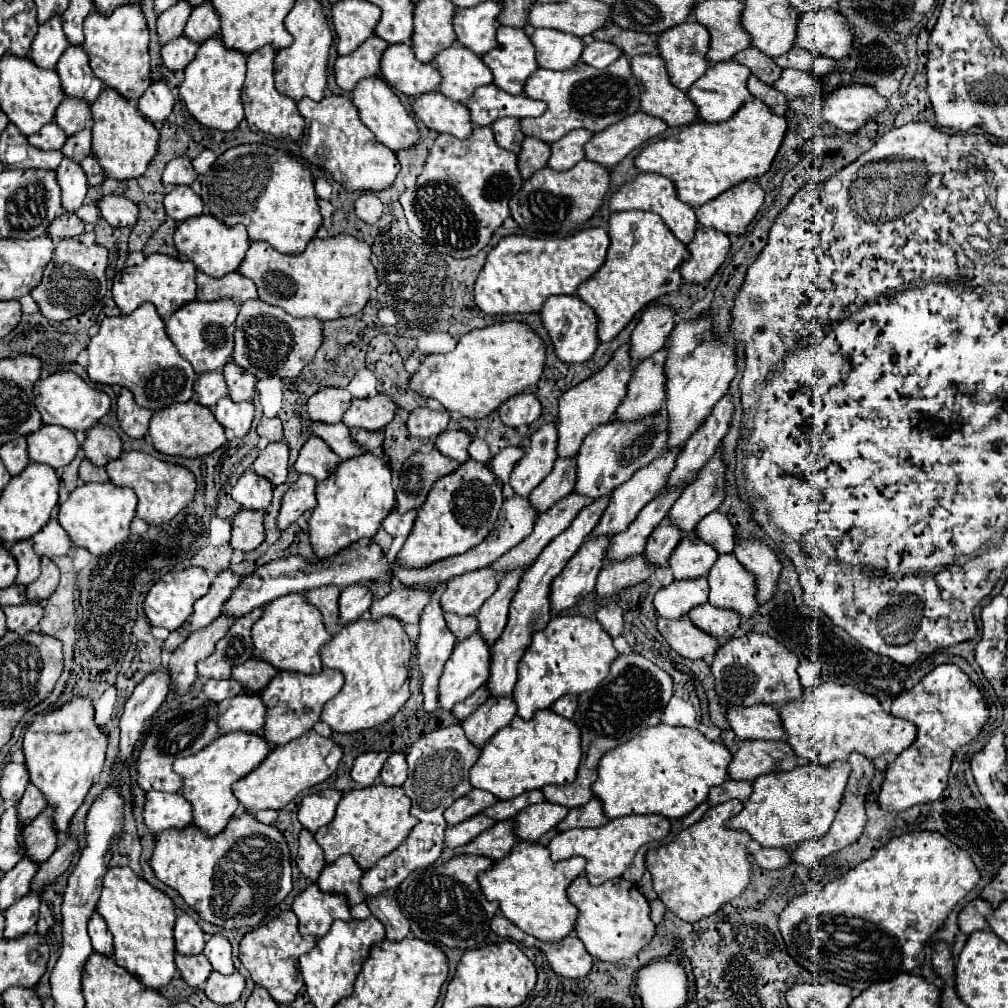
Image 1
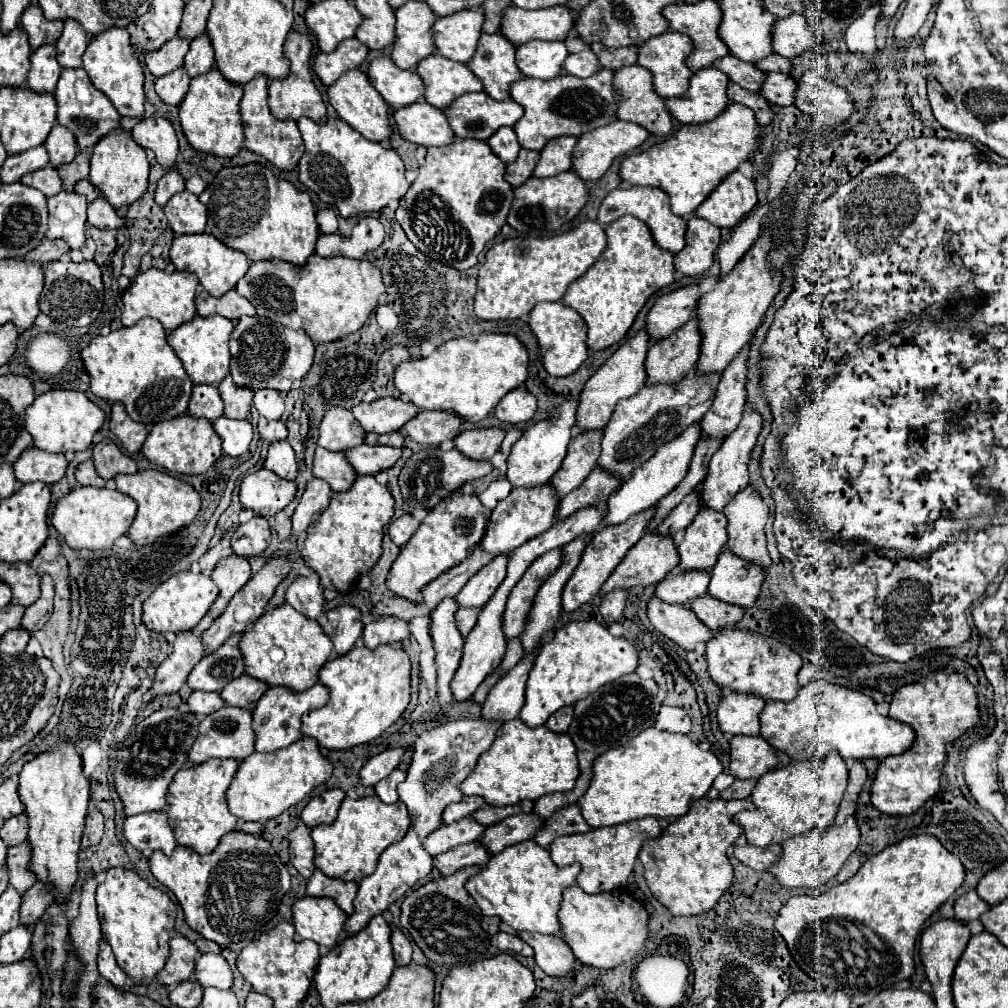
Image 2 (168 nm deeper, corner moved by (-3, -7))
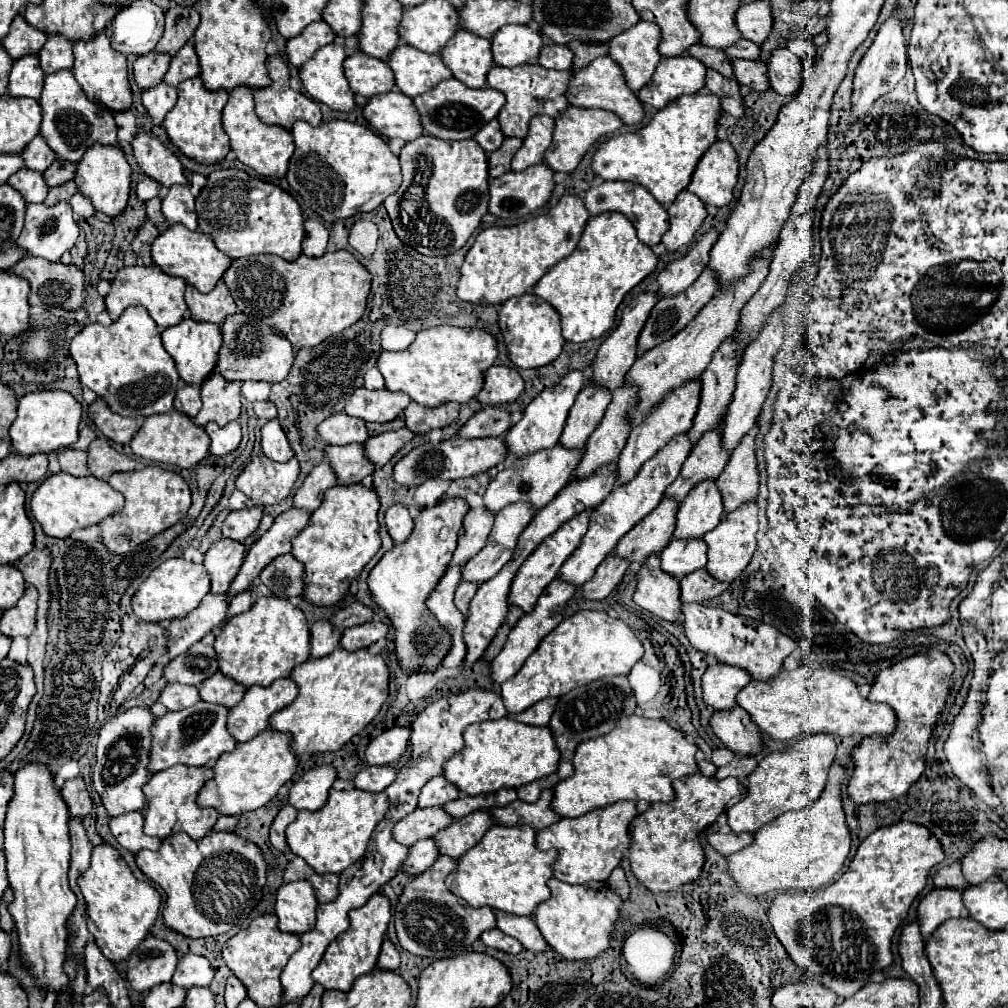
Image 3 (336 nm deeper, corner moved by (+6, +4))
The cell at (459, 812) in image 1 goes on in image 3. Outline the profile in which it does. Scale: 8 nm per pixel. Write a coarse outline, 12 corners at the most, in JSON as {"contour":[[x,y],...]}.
{"contour":[[433,777],[421,789],[419,807],[441,807],[459,789],[445,777]]}

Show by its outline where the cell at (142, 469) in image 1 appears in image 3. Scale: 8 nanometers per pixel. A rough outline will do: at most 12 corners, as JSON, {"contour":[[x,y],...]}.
{"contour":[[159,465],[113,473],[121,513],[101,521],[119,555],[191,507],[185,479]]}

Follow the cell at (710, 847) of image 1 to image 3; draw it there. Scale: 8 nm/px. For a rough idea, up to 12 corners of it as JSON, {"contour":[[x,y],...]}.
{"contour":[[675,781],[631,821],[631,871],[651,893],[701,875],[699,835],[745,785]]}

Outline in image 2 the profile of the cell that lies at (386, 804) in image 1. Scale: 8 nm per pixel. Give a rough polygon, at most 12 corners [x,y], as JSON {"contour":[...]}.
{"contour":[[344,798],[312,828],[314,866],[360,882],[408,832],[402,802]]}

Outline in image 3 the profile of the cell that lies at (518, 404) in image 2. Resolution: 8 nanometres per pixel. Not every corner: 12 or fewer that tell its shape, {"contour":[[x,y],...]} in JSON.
{"contour":[[493,365],[477,395],[483,405],[513,403],[523,393],[517,369]]}

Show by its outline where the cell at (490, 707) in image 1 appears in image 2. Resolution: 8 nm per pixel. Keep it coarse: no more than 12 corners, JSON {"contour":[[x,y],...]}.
{"contour":[[536,648],[498,680],[482,704],[486,720],[514,720],[524,704]]}

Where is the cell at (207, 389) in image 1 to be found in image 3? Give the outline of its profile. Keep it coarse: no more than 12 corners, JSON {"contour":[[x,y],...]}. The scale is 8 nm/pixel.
{"contour":[[181,385],[175,409],[195,417],[201,409],[201,389]]}

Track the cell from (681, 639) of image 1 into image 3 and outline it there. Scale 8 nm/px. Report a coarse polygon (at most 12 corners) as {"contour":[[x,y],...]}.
{"contour":[[651,555],[641,565],[633,601],[677,623],[679,581]]}

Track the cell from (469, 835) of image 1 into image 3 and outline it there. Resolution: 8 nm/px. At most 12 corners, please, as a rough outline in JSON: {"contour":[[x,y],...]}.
{"contour":[[443,807],[419,809],[395,825],[393,837],[411,847],[455,819]]}

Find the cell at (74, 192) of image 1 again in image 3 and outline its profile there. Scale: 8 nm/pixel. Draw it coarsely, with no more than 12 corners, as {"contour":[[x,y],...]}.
{"contour":[[67,201],[29,203],[17,245],[59,261],[79,227]]}

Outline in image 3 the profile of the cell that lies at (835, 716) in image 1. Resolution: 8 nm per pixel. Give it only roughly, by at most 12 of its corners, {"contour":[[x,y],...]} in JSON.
{"contour":[[801,665],[751,681],[737,705],[779,741],[889,737],[889,705]]}

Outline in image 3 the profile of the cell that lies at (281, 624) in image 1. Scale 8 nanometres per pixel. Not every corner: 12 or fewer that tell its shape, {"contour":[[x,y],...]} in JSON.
{"contour":[[261,597],[215,639],[219,671],[247,687],[311,657],[305,613]]}

